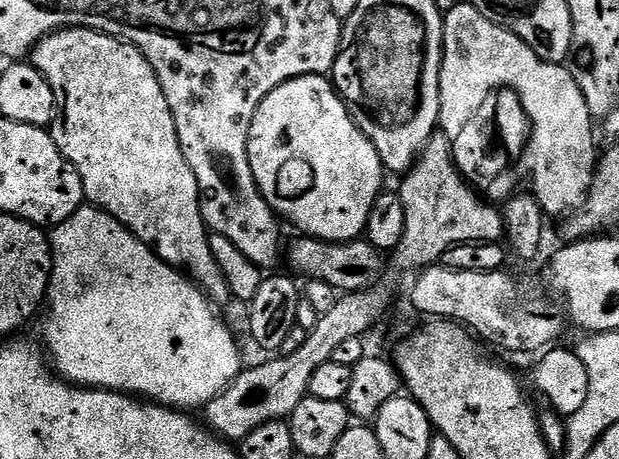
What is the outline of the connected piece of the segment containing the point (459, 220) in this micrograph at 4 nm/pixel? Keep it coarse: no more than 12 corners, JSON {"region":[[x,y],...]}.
{"region":[[431,136],[402,179],[395,256],[417,273],[447,249],[496,243],[502,212]]}

